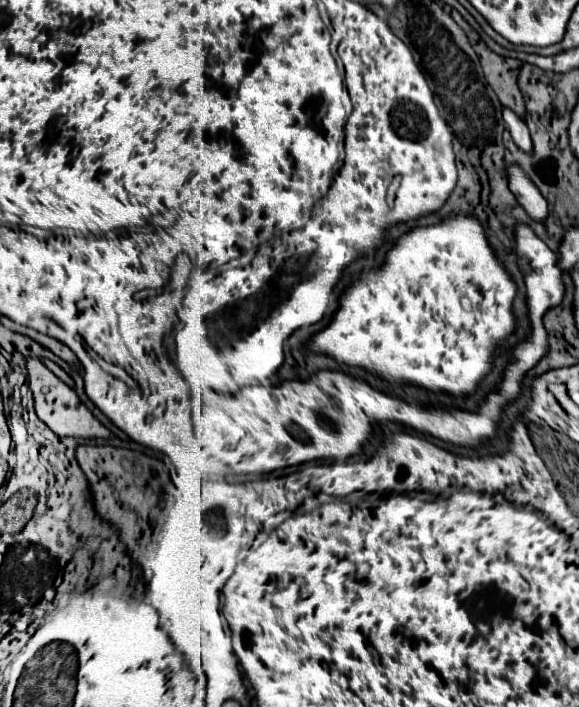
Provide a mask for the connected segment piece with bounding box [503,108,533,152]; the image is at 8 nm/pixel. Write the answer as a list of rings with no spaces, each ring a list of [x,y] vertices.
[[[509,108],[503,110],[503,118],[505,118],[505,124],[507,124],[509,132],[511,132],[513,142],[515,142],[523,152],[531,152],[533,144],[531,144],[531,136],[529,136],[527,126],[523,124],[523,120],[521,120],[515,112],[511,112]]]

